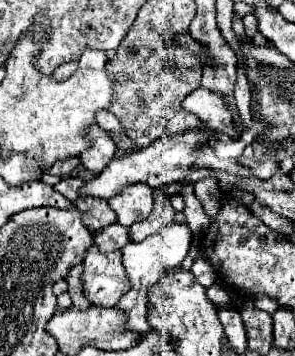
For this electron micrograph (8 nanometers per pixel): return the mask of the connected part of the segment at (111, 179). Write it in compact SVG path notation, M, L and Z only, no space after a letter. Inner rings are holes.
M185 131L181 135L173 135L173 137L161 137L155 143L151 143L145 149L139 151L131 151L121 159L113 159L97 177L93 177L91 181L87 181L81 189L79 195L81 197L95 197L95 199L105 199L109 201L111 197L119 195L125 187L135 185L135 183L147 183L151 189L163 187L167 183L177 183L183 181L187 177L187 171L193 163L193 151L205 141L205 131Z

